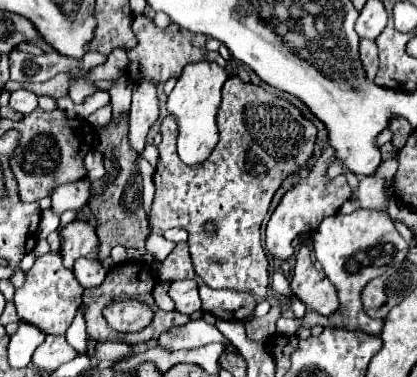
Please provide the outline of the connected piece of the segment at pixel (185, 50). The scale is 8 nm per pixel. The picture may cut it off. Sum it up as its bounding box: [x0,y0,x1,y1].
[126,16,226,82]

